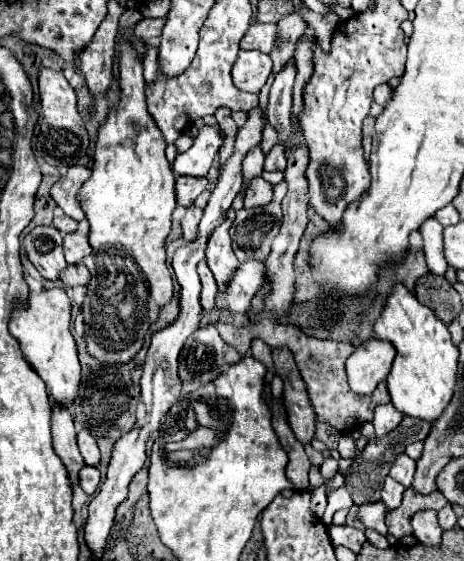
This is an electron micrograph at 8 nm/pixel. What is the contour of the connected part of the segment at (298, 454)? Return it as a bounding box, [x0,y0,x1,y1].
[272,402,310,490]

